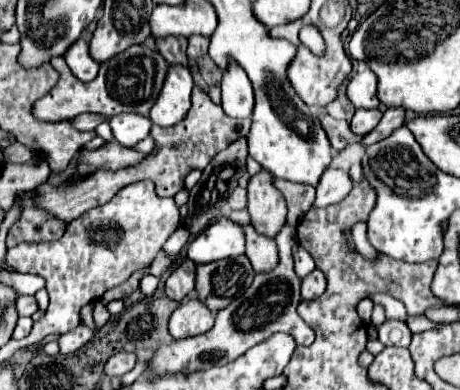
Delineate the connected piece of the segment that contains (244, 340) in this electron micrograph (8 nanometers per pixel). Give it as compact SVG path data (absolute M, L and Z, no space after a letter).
M285 222L285 226L275 236L275 240L281 254L281 264L277 266L277 270L255 276L249 290L245 290L241 298L235 298L225 310L217 314L215 326L209 332L197 338L175 340L167 346L161 346L153 354L149 370L157 374L177 374L177 372L193 372L211 366L221 366L233 362L235 358L239 358L243 352L247 352L251 346L259 344L273 332L289 332L299 346L311 346L315 334L297 314L297 304L301 302L301 294L299 294L301 282L293 272L293 258L291 258L291 246L295 244L295 226Z

